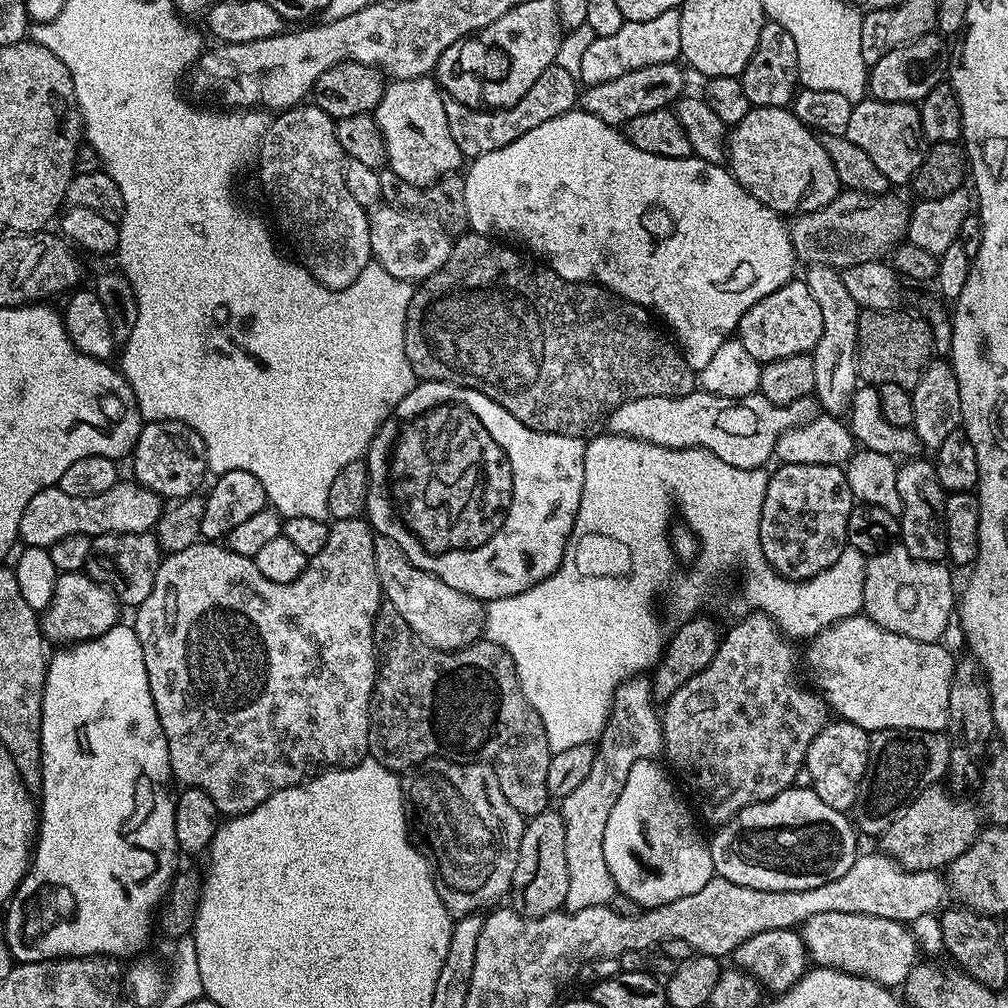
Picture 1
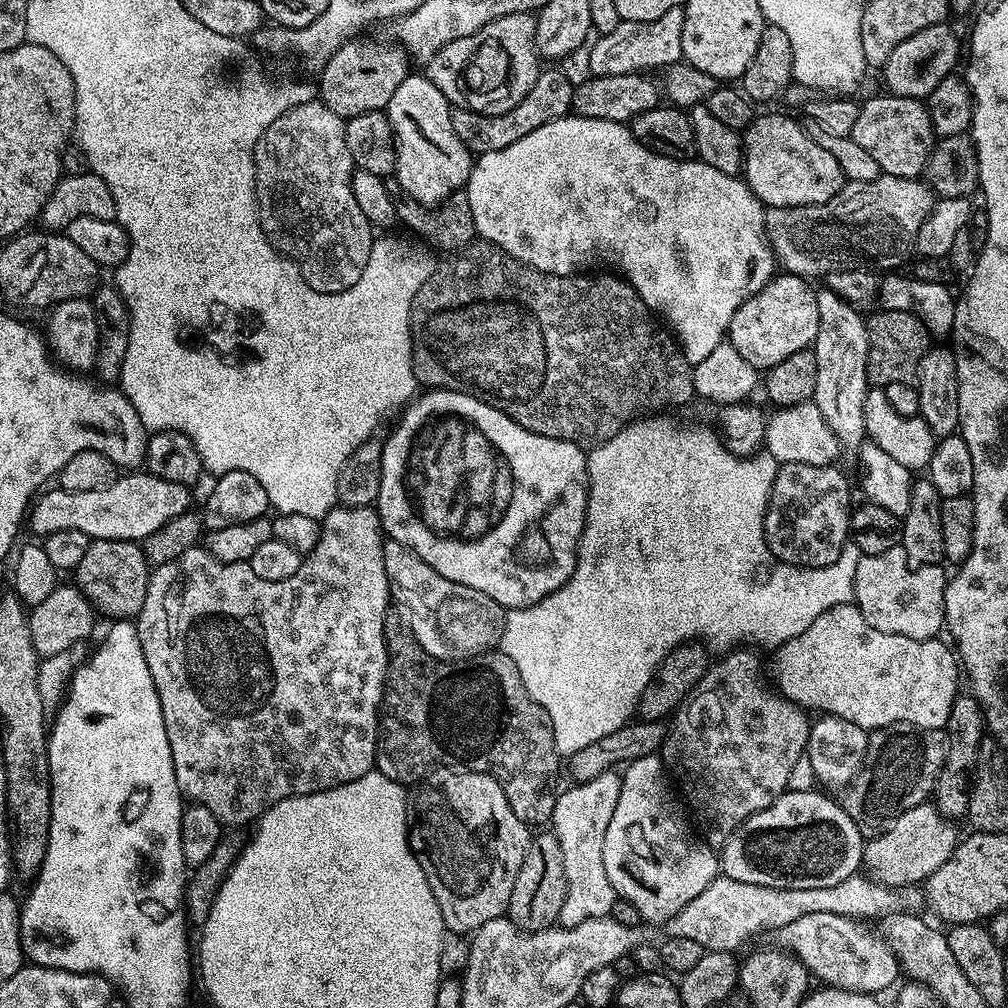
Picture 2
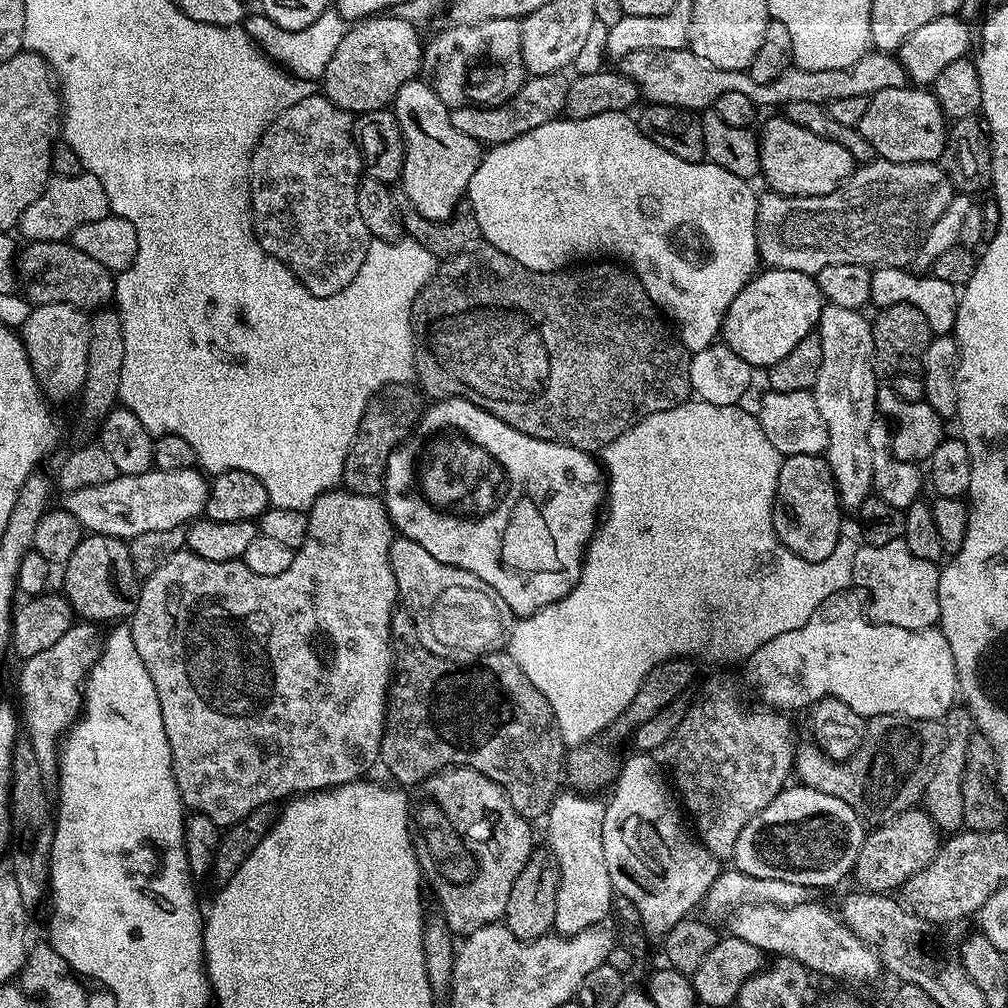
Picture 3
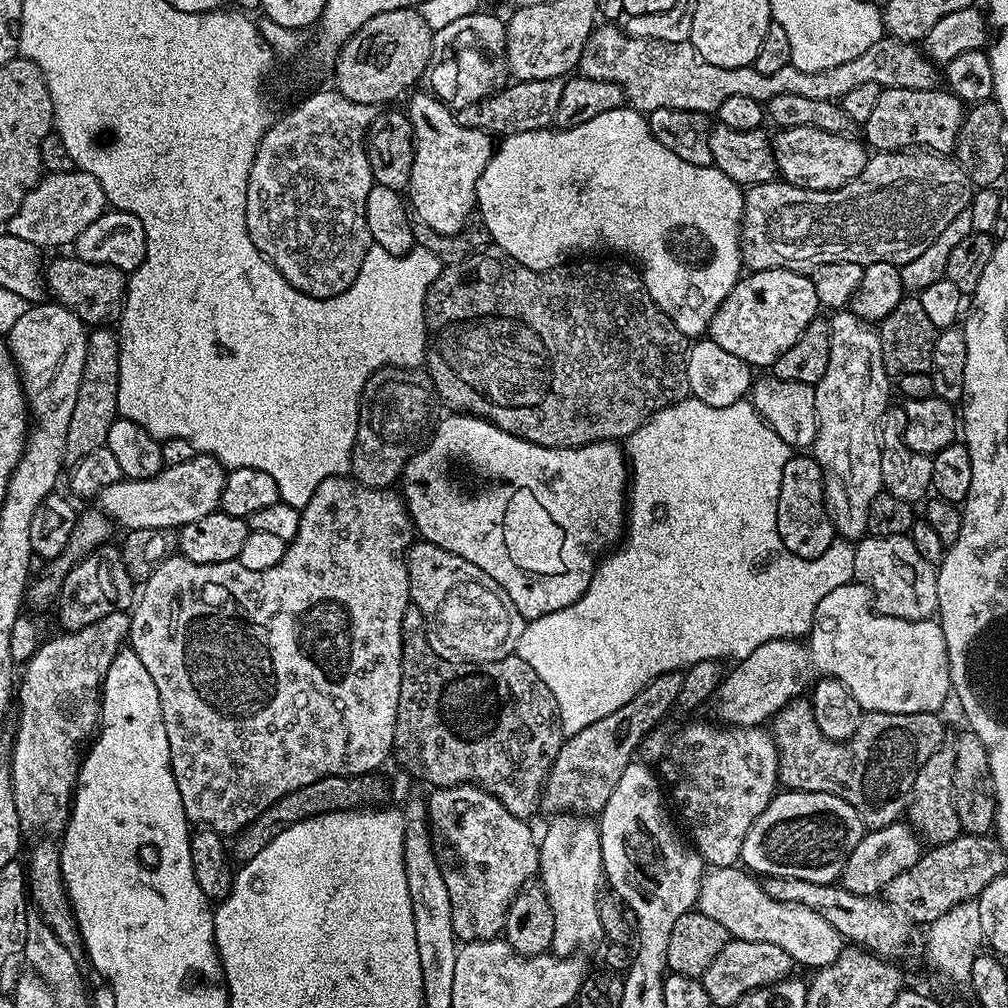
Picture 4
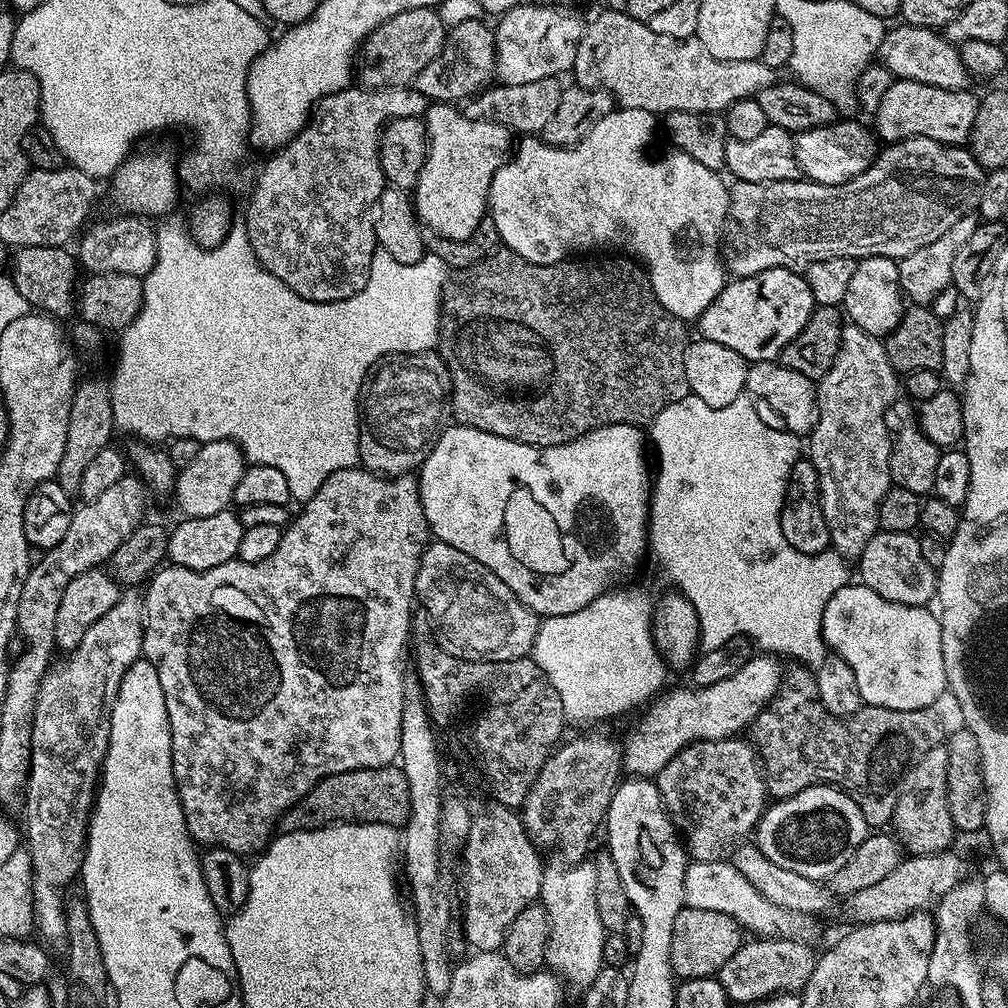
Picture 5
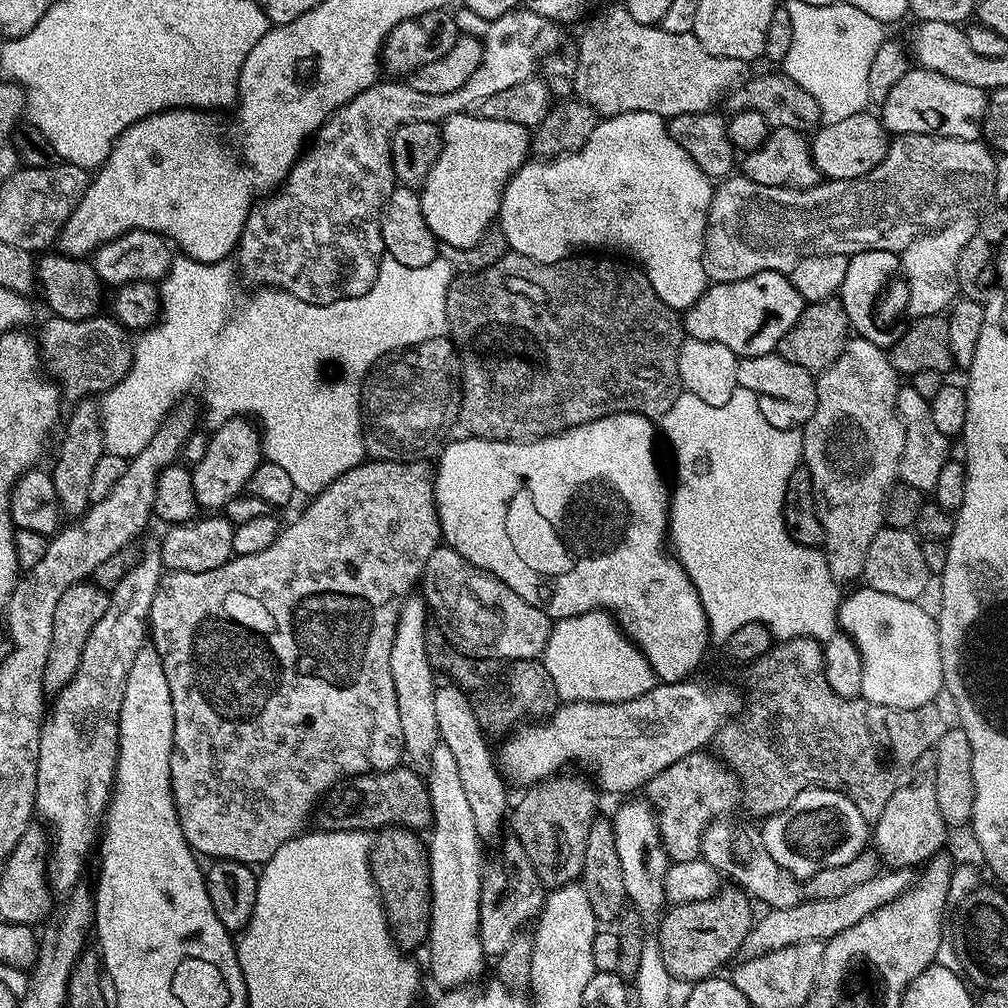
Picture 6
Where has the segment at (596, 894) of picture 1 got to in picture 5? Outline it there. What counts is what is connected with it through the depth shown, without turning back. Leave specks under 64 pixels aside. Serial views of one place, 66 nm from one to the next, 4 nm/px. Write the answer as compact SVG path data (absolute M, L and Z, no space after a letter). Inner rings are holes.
M569 863L562 868L549 867L542 878L539 903L548 913L549 940L544 964L560 977L569 989L583 990L598 978L604 963L602 921L595 902L595 863Z

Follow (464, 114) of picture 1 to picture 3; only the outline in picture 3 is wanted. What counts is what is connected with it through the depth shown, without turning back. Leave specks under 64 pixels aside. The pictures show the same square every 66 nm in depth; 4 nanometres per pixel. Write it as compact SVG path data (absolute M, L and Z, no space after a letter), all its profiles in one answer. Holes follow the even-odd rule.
M563 71L542 74L541 76L529 75L524 85L518 90L518 94L511 96L506 103L495 106L465 106L451 109L452 125L454 130L466 134L466 138L474 138L481 146L495 146L505 144L530 130L538 130L538 126L546 126L546 122L559 120L565 115L566 94L568 93L569 77L564 77Z

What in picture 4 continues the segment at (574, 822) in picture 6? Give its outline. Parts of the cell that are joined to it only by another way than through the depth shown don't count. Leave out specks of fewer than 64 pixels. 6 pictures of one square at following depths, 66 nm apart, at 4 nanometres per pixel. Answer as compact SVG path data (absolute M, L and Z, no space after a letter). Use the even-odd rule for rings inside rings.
M667 672L646 685L641 692L622 710L614 710L614 714L606 714L606 718L598 718L598 722L592 722L586 726L586 730L578 730L578 734L568 736L558 750L558 758L554 758L554 766L548 775L548 781L544 784L542 797L543 807L549 808L552 814L579 814L589 818L603 812L606 802L610 802L610 794L614 794L614 786L618 786L618 778L622 778L622 770L626 770L628 764L633 763L635 754L643 745L645 736L657 727L656 724L669 711L676 707L676 699L682 690L684 672Z

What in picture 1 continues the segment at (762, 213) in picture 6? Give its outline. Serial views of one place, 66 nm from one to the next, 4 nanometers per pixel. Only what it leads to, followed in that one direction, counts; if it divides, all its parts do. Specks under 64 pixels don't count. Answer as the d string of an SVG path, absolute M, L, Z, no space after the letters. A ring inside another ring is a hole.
M851 190L841 191L827 204L813 212L801 212L791 221L788 233L792 239L792 249L796 252L797 261L805 265L825 264L837 270L843 270L850 266L858 266L858 262L870 262L871 260L884 260L889 254L896 251L908 234L909 205L904 205L893 194L871 196L865 192Z

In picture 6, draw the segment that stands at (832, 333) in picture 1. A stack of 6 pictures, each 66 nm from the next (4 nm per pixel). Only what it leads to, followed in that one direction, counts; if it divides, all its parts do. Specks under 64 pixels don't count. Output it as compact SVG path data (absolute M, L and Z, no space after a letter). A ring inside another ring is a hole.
M861 338L849 339L844 345L844 353L819 373L816 382L816 405L807 417L808 425L802 428L802 464L810 470L818 518L824 531L822 551L828 559L830 574L837 582L859 581L863 577L870 542L874 542L874 534L878 534L884 524L884 503L898 483L904 423L896 414L897 387L898 373L894 370L889 353L874 342Z

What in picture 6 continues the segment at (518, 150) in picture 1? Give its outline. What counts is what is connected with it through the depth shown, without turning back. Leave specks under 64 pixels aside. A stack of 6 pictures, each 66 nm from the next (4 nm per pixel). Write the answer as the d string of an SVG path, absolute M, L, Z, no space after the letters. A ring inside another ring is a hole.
M638 110L601 119L596 125L594 134L590 134L590 138L577 152L562 154L557 158L532 158L525 162L508 179L508 185L504 187L504 193L500 199L498 226L502 230L502 234L506 234L509 249L526 258L534 258L534 262L553 264L559 260L569 259L581 250L600 250L596 248L613 248L616 252L625 252L626 255L633 256L633 258L628 258L635 261L647 274L654 286L654 294L658 294L658 298L662 298L662 302L666 302L666 306L677 310L686 310L694 302L698 302L698 298L710 283L704 265L704 235L708 225L708 212L712 208L713 191L713 181L700 169L698 162L694 162L694 158L690 158L690 154L686 154L686 150L682 150L682 146L678 146L678 142L674 142L674 138L670 138L668 120L658 114Z

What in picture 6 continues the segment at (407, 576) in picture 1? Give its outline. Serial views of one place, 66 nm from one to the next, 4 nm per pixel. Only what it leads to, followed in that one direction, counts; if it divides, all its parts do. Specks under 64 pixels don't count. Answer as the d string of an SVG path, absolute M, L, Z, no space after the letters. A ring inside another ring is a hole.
M441 546L430 554L422 577L422 595L428 611L434 617L434 624L440 627L439 635L447 640L455 651L473 656L479 660L535 660L543 657L552 632L553 621L538 606L530 606L526 598L514 594L506 582L494 574L466 562L462 554L453 548Z

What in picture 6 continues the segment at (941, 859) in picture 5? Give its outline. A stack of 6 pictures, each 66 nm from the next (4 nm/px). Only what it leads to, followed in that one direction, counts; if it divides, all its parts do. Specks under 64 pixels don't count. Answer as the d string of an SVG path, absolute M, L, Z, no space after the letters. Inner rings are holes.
M894 868L881 871L879 876L870 878L870 882L862 882L846 890L846 894L838 894L838 898L801 899L798 906L789 908L769 908L764 917L753 923L752 929L742 938L739 955L745 960L754 958L758 954L782 950L798 942L814 942L815 940L829 941L842 934L842 930L850 930L866 914L874 914L882 906L894 902L902 893L907 892L914 883L914 872L911 868Z

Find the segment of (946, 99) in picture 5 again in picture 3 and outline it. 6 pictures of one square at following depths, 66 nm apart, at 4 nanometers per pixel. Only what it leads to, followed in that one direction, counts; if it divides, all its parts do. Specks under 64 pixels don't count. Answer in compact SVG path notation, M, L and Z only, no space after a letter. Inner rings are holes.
M905 86L902 88L883 88L868 97L866 114L862 114L858 131L872 147L879 159L898 162L899 164L931 164L939 161L948 141L949 125L942 106L936 101L935 91L924 86Z

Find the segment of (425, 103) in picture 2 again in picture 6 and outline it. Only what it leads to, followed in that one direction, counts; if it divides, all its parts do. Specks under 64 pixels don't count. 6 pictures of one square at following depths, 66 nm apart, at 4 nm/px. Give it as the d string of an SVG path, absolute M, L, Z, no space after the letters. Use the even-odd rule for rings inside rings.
M459 112L446 117L442 121L440 153L419 189L426 226L430 226L437 241L440 244L459 248L474 246L474 242L482 238L484 231L493 227L494 221L500 214L500 199L504 193L504 187L508 185L508 179L525 164L529 156L530 129L526 126L518 126L518 122L502 122L468 112Z

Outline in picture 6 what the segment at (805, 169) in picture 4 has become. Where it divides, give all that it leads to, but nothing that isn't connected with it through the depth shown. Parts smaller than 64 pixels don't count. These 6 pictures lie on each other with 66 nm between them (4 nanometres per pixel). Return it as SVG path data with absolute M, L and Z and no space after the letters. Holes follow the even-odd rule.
M865 110L850 114L850 118L842 118L842 122L824 124L811 137L812 157L821 177L828 180L853 180L865 176L888 157L890 133L884 127L883 119L879 115L871 116L870 113Z

